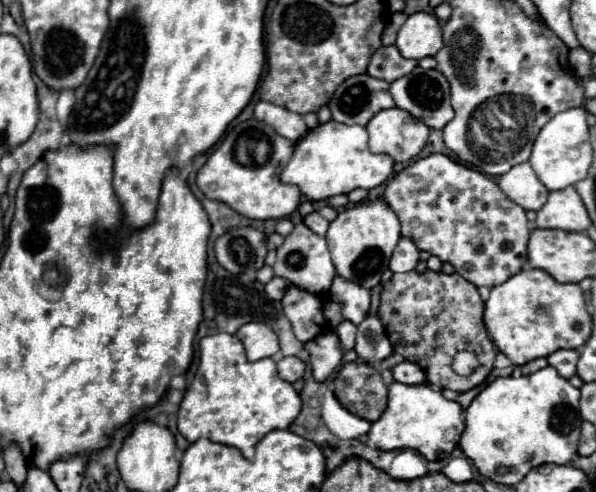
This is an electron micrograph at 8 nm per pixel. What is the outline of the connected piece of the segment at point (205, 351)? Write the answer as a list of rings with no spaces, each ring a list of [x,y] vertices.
[[[213,334],[199,342],[199,370],[179,408],[179,432],[195,442],[209,438],[249,454],[271,430],[289,428],[301,410],[295,388],[277,376],[275,360],[247,362],[245,348],[231,334]]]

